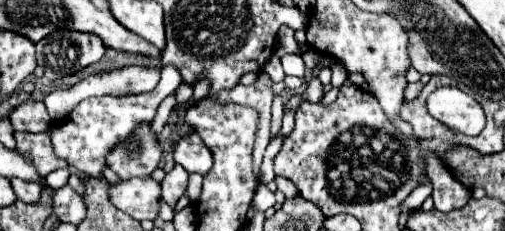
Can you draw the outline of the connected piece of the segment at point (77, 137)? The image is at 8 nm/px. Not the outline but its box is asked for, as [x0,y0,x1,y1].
[48,65,182,177]

